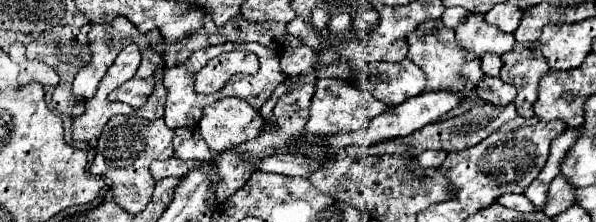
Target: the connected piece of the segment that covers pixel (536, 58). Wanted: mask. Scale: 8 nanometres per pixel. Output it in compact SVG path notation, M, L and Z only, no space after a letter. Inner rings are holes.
M515 42L513 50L501 56L503 68L499 78L517 88L515 108L523 118L533 118L533 104L537 100L537 86L541 76L549 70L539 42Z

